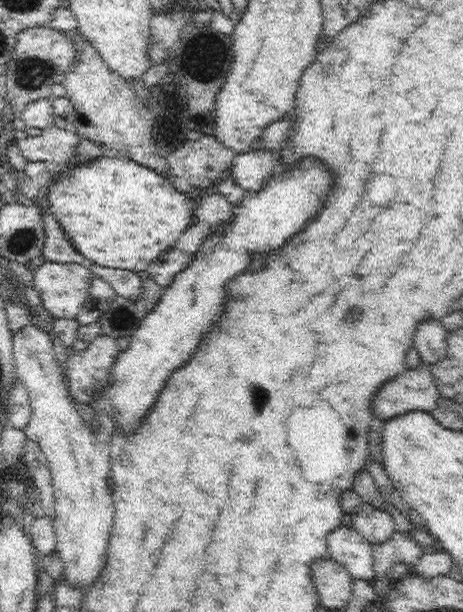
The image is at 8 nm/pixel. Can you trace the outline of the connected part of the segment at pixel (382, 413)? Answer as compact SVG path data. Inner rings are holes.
M423 362L420 363L420 367L404 370L393 381L387 382L384 385L382 392L378 393L378 398L376 398L374 403L376 416L372 423L370 439L371 460L378 467L382 467L384 473L386 473L383 455L385 424L409 412L420 411L431 414L438 406L441 398L441 392L436 384L434 374L431 368L423 364Z

